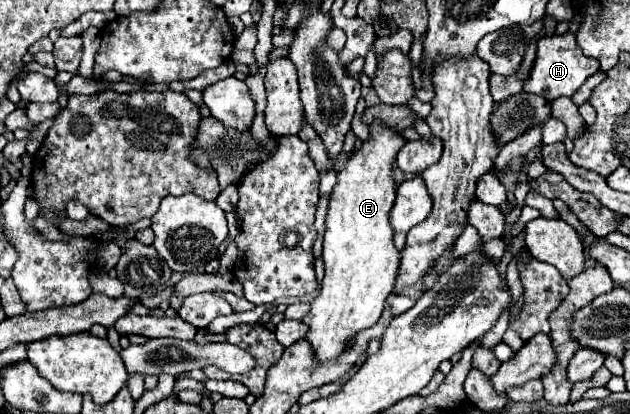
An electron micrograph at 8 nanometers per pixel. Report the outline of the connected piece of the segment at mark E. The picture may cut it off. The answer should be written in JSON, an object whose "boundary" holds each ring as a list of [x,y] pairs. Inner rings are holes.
{"boundary":[[[377,122],[371,126],[369,140],[351,154],[345,168],[337,174],[323,238],[325,276],[319,296],[311,302],[309,314],[301,320],[309,328],[303,340],[313,346],[315,360],[339,358],[359,332],[379,320],[385,300],[393,290],[401,254],[393,246],[393,230],[389,226],[389,210],[393,208],[397,190],[391,166],[403,144],[405,140],[395,130]]]}

